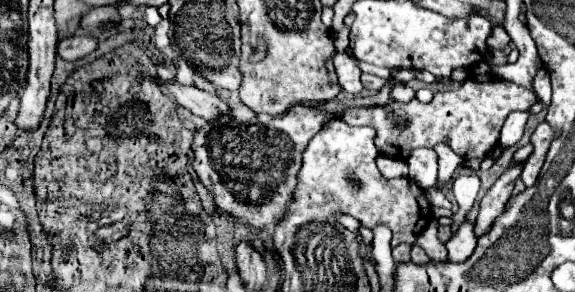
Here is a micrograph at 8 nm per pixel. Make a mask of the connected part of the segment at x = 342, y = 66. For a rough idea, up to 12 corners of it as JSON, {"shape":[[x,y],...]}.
{"shape":[[338,52],[334,68],[342,90],[358,94],[362,70],[348,52]]}

